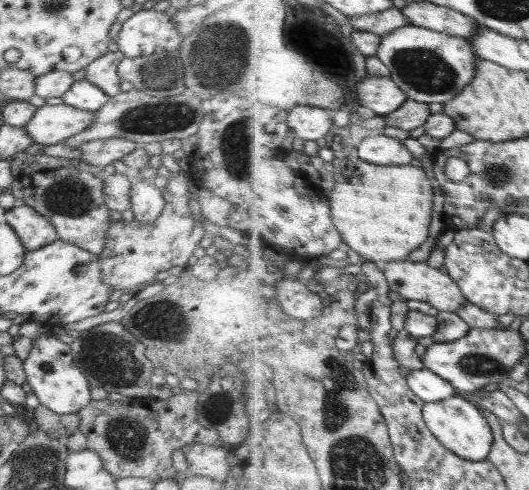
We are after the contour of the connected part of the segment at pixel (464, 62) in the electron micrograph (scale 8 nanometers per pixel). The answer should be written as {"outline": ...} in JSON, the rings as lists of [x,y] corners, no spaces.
{"outline":[[[414,24],[384,37],[377,57],[389,66],[391,77],[411,99],[429,104],[455,99],[475,79],[477,62],[483,59],[467,38]]]}

